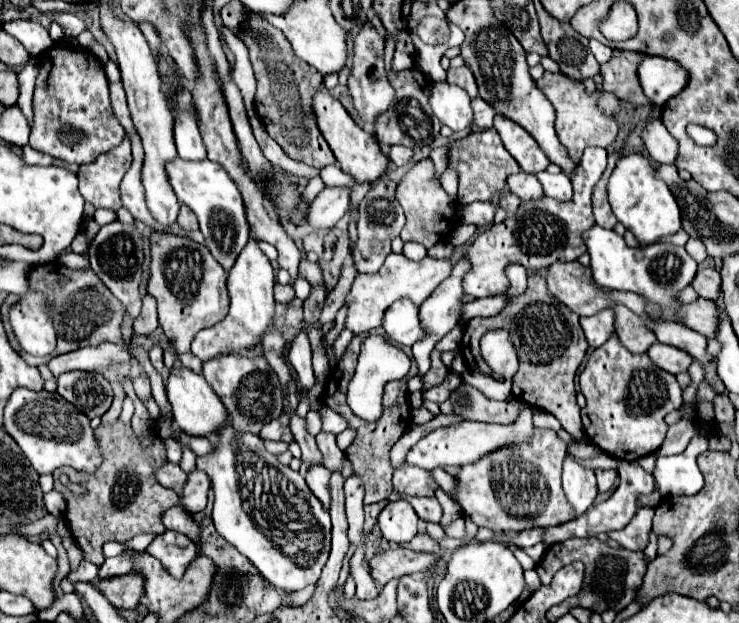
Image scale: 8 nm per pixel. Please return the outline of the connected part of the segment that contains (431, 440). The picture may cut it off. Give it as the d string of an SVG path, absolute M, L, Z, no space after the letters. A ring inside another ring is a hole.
M527 404L521 406L521 414L515 424L509 426L497 426L497 424L485 424L485 422L461 422L447 428L437 428L435 432L427 434L423 440L419 440L415 446L407 452L407 464L419 466L423 470L433 470L441 466L463 466L481 460L483 456L505 448L505 446L519 446L523 442L529 442L533 438L533 422L531 422L531 408Z

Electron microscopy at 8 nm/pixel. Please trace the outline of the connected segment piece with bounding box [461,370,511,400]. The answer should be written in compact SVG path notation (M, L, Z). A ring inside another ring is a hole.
M468 370L463 372L461 376L464 383L477 388L489 400L507 400L511 396L509 380L499 382L499 380L493 380L489 376L483 376L483 374Z

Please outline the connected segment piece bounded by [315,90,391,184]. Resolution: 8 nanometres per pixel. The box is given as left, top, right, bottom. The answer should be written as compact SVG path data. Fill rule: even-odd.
M317 92L315 96L315 112L317 112L317 124L319 130L323 134L323 138L327 140L327 144L331 146L341 170L349 176L355 178L355 182L373 182L379 180L387 170L391 160L387 158L387 154L381 152L379 142L375 140L373 134L367 134L365 130L361 130L355 120L349 116L349 112L343 108L343 104L339 100L335 100L329 92Z

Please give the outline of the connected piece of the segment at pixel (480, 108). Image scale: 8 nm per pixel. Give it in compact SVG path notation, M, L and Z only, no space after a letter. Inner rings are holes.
M477 96L471 104L473 104L473 112L475 112L475 126L481 130L491 128L493 116L495 116L495 110L491 108L491 104L487 104L481 96Z

